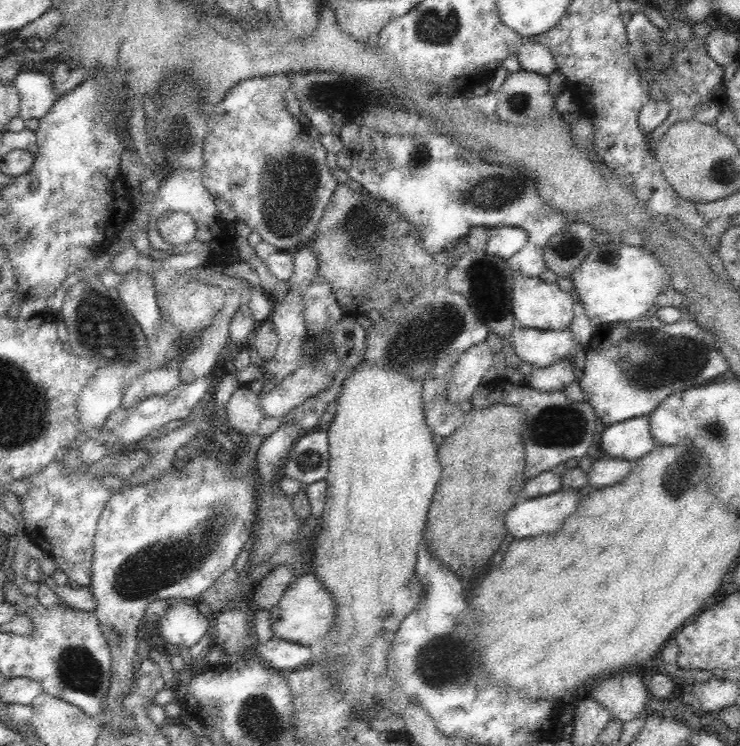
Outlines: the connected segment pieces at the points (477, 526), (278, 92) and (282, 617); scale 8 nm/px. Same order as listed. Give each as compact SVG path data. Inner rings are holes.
M511 405L472 409L470 412L465 412L464 424L452 436L448 436L444 444L439 445L438 462L442 466L442 478L428 512L423 541L426 542L426 549L457 575L474 576L474 572L482 570L466 566L489 564L490 558L493 557L490 554L494 554L494 550L500 548L504 536L508 534L504 526L504 516L512 508L512 504L518 504L518 494L522 492L524 482L527 481L524 476L524 444L522 444L524 418L526 415L520 414L519 409Z
M275 74L270 76L254 77L246 79L236 86L233 86L229 90L229 93L222 99L222 102L216 103L213 113L206 114L206 123L208 123L208 134L206 134L206 140L204 140L204 152L202 154L204 165L201 170L202 181L204 181L204 186L206 190L210 191L210 194L214 198L224 199L224 201L230 203L230 208L232 212L237 214L237 218L246 222L246 224L252 228L252 230L260 233L261 240L264 243L272 244L274 248L278 251L295 251L298 248L304 246L303 244L308 244L310 240L313 240L317 236L317 230L320 220L324 214L325 208L330 202L334 190L336 190L337 184L339 182L335 171L330 170L327 165L326 153L327 150L322 146L322 143L309 135L309 126L304 126L300 124L294 115L286 108L285 94L290 88L290 76L289 74Z
M298 572L290 586L286 588L280 602L270 612L270 623L273 635L276 638L312 647L316 642L324 638L332 622L334 622L334 597L330 591L316 578L314 572Z

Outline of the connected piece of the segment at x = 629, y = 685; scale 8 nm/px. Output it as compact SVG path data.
M634 669L616 672L610 678L604 678L594 690L592 698L604 708L611 710L613 718L628 722L637 718L643 711L646 698L650 696L642 678L634 673Z

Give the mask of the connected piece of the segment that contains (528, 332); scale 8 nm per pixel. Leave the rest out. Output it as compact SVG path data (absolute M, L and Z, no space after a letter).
M516 325L508 341L512 344L514 352L518 355L525 368L532 364L537 364L538 368L551 366L561 359L572 358L573 353L580 348L580 345L574 340L570 329L561 331L538 330Z

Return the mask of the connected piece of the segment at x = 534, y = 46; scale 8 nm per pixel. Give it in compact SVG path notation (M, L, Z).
M524 38L523 45L516 53L522 70L547 77L558 70L550 49L538 39Z

